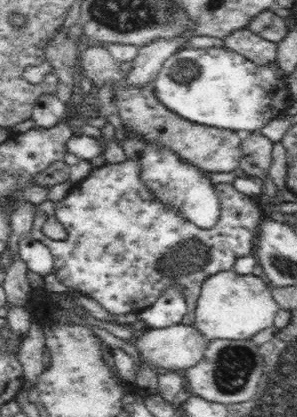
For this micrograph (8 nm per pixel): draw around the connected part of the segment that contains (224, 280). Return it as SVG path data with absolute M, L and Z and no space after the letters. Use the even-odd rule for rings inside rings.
M233 269L216 273L203 282L192 326L208 341L249 340L261 329L274 325L274 317L279 310L279 303L261 276L240 275Z

